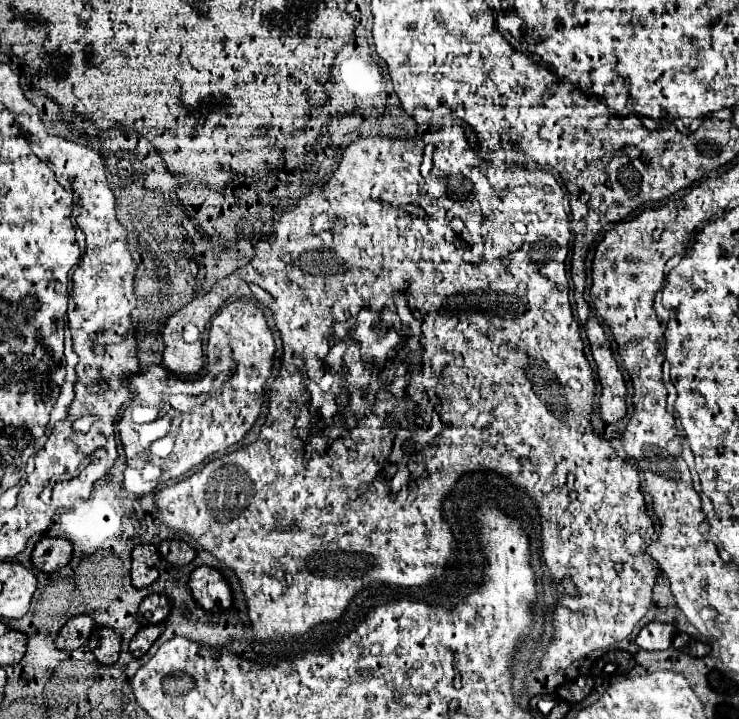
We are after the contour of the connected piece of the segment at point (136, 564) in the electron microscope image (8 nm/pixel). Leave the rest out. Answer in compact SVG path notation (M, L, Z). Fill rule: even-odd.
M138 545L132 551L132 585L144 589L158 579L162 559L154 545Z

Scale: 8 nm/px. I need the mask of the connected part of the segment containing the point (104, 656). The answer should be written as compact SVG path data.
M98 627L88 639L88 647L96 655L98 663L112 665L116 663L118 653L120 653L120 637L112 629Z

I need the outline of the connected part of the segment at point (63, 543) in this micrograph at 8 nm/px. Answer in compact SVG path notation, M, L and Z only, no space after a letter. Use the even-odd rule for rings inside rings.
M44 537L36 543L32 553L32 565L38 571L52 573L66 567L72 559L72 543L66 539Z

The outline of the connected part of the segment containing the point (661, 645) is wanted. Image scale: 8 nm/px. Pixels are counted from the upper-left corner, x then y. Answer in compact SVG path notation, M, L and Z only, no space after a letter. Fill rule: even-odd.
M648 623L640 629L636 637L636 645L646 651L662 651L672 645L674 635L676 635L676 627L670 623Z

